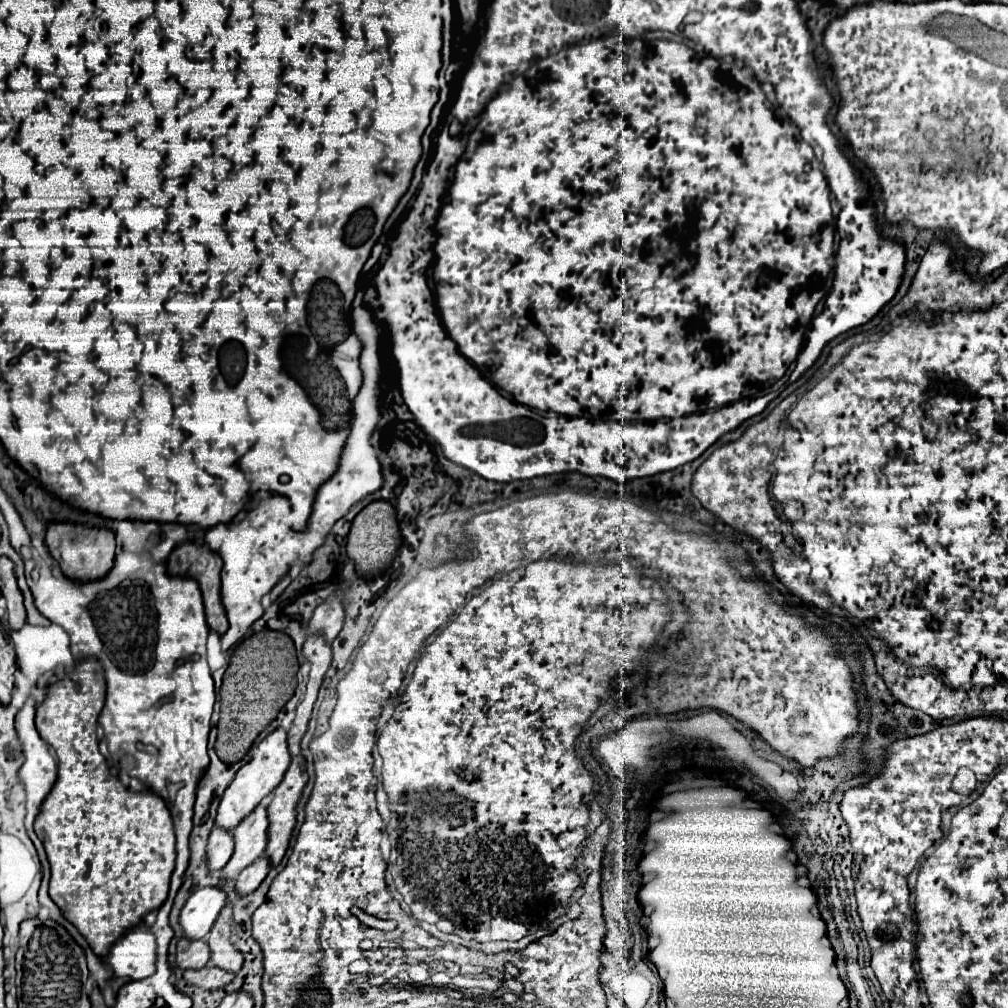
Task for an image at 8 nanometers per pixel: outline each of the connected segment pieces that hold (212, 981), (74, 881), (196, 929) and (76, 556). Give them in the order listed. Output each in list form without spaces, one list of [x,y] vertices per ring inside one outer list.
[[[205,966],[201,970],[185,970],[185,980],[189,984],[195,984],[195,986],[205,988],[205,990],[223,988],[233,978],[235,978],[233,972],[225,972],[225,970],[217,968],[217,966]]]
[[[83,660],[69,676],[49,686],[49,694],[45,702],[37,706],[35,718],[41,738],[59,758],[57,782],[43,802],[35,822],[35,832],[41,838],[51,864],[49,896],[63,916],[85,936],[99,958],[107,958],[111,946],[123,934],[139,926],[151,910],[161,908],[167,900],[171,874],[175,870],[175,832],[165,802],[149,790],[139,794],[129,792],[119,778],[109,774],[109,766],[99,752],[97,716],[103,708],[103,686],[105,674],[99,660]]]
[[[207,886],[207,888],[199,888],[185,904],[185,908],[181,910],[181,926],[187,938],[191,940],[199,940],[205,938],[219,912],[223,910],[223,906],[227,904],[227,894],[219,888],[219,886]]]
[[[51,524],[45,536],[49,554],[59,564],[63,576],[73,582],[101,580],[111,572],[115,562],[115,538],[111,530],[91,530],[79,524]]]

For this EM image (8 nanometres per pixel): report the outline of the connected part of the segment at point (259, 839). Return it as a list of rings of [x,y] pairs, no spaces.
[[[259,804],[247,818],[239,822],[239,826],[233,830],[235,836],[235,852],[227,866],[221,870],[225,878],[237,878],[243,868],[249,866],[249,862],[255,862],[265,848],[267,848],[267,828],[269,828],[269,818],[267,818],[267,806]]]

